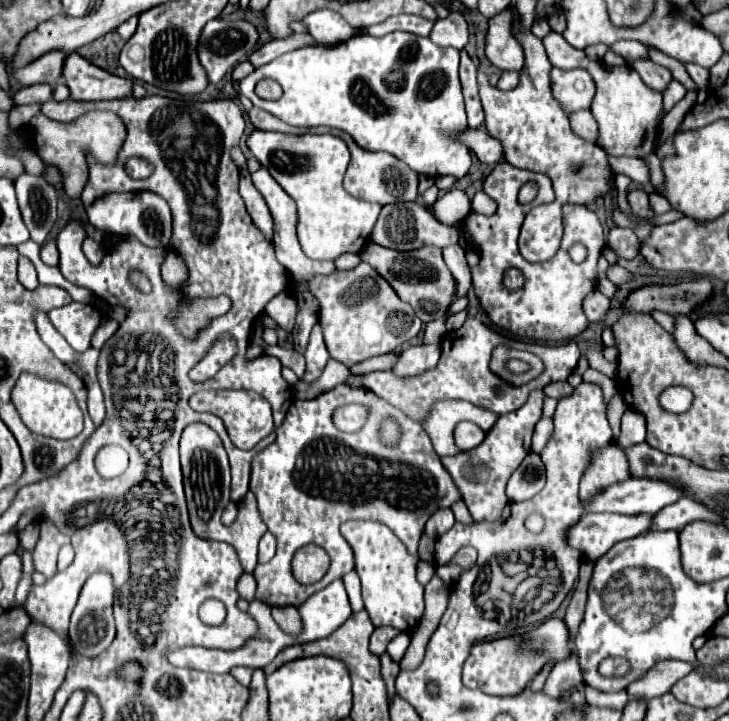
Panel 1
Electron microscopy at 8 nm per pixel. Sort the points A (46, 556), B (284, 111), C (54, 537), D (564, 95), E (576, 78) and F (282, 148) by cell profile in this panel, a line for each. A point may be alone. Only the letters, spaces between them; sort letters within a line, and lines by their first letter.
A C
B
D E
F

